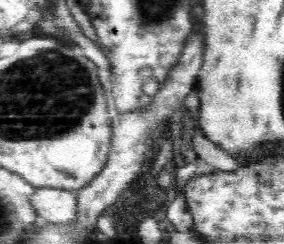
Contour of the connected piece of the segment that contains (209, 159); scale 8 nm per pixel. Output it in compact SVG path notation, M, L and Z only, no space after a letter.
M187 130L187 133L189 132L191 132L192 148L198 154L198 158L205 160L215 170L231 172L243 166L241 159L231 158L231 155L221 150L214 142L207 140L199 130Z

